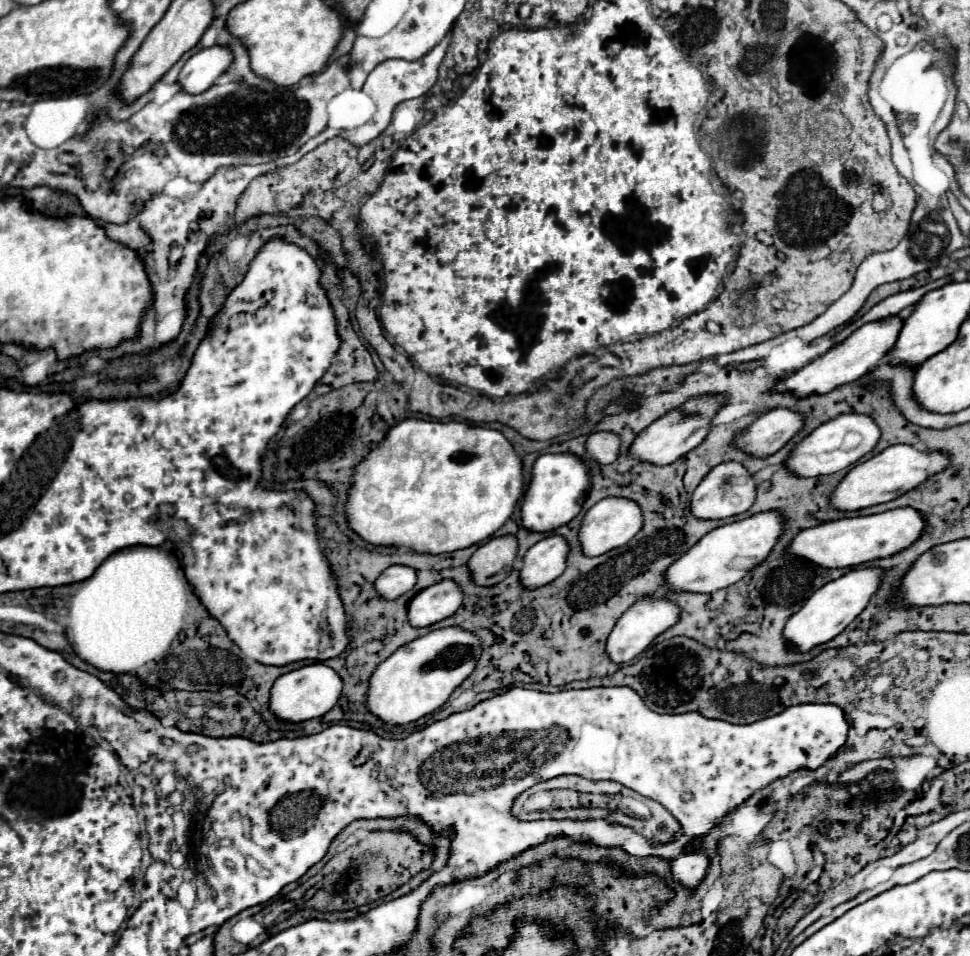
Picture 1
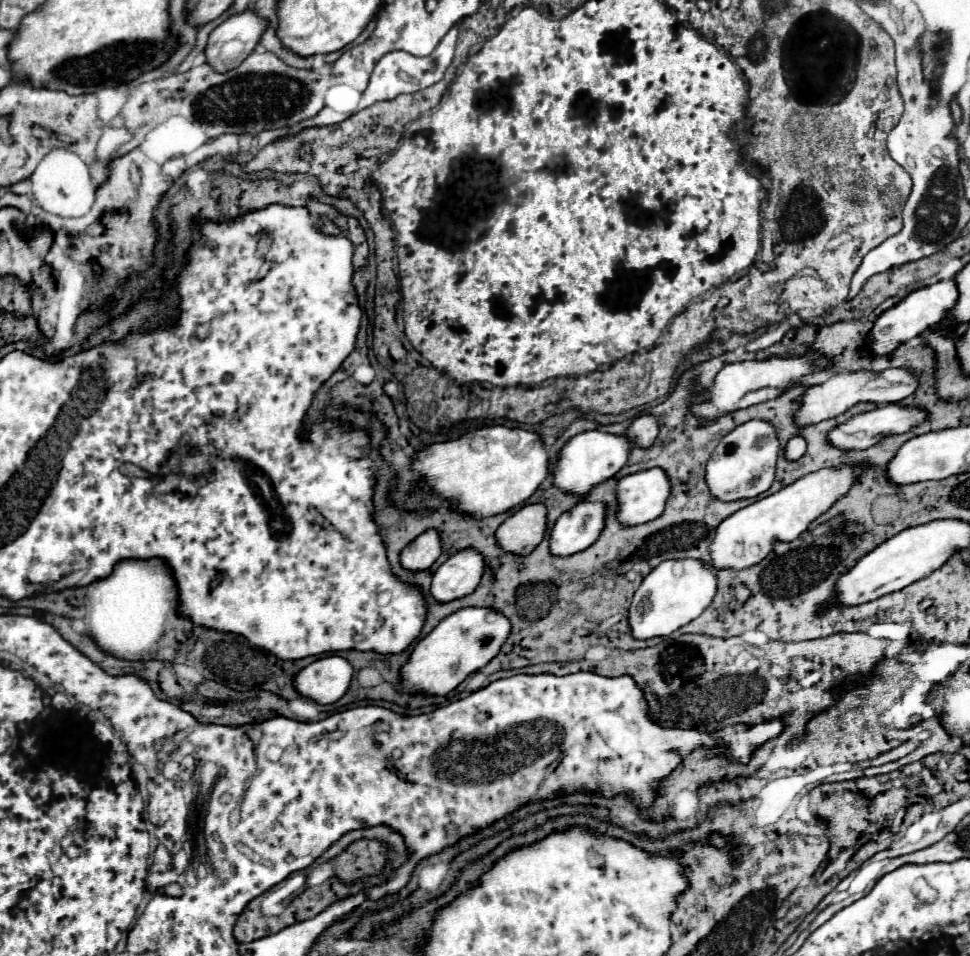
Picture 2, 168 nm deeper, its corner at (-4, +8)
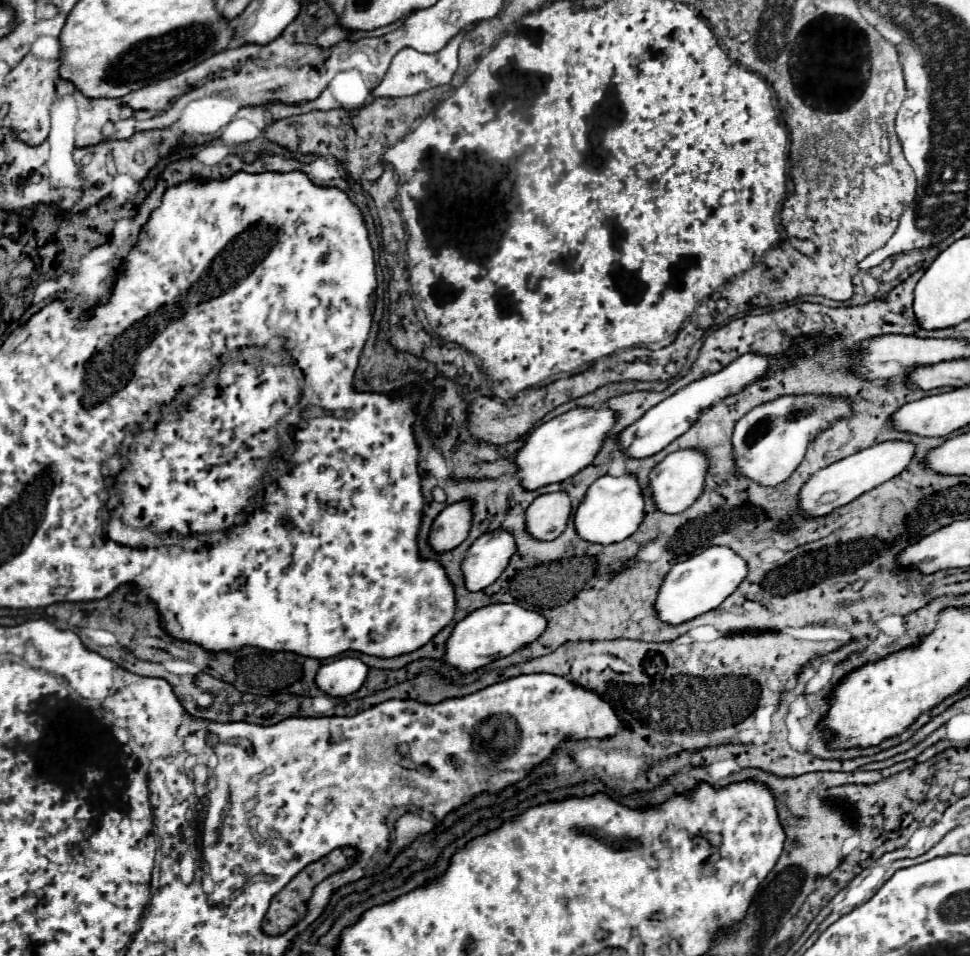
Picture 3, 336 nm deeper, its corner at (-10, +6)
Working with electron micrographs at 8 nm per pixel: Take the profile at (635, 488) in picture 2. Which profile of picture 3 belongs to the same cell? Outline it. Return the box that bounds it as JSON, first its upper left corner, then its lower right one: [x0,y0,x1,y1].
[650,448,708,514]

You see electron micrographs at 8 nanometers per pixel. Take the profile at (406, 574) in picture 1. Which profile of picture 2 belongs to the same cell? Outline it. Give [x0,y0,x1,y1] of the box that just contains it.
[400,530,440,572]

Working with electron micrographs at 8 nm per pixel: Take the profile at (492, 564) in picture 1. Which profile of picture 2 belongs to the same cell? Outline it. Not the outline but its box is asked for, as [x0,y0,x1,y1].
[496,504,546,554]

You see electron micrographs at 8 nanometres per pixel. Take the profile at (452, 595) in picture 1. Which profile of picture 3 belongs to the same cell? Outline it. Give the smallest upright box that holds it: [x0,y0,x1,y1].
[462,528,516,592]

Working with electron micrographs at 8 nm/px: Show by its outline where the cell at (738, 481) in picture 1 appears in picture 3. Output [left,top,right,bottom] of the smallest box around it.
[734,394,852,486]

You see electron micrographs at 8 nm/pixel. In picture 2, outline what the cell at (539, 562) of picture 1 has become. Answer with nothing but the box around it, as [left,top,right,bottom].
[550,502,604,556]

